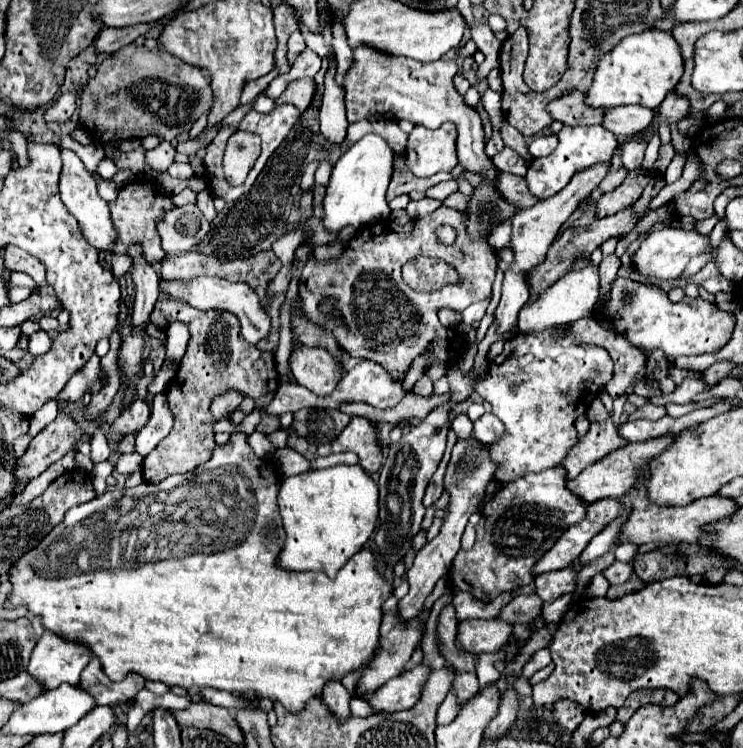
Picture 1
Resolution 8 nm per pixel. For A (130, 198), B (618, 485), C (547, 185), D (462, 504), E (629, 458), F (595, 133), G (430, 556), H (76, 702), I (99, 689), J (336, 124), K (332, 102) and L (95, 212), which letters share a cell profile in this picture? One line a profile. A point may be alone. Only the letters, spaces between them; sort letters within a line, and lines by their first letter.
A
B E
C F
D G
H
I
J K
L

